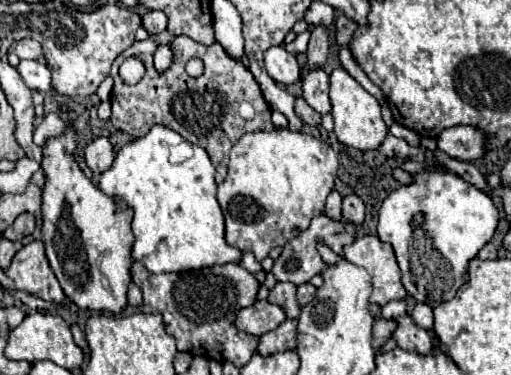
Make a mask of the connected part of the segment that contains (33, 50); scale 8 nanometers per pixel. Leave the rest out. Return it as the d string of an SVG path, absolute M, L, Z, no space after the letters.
M22 39L16 43L16 55L20 59L38 59L42 57L42 45L34 39Z

